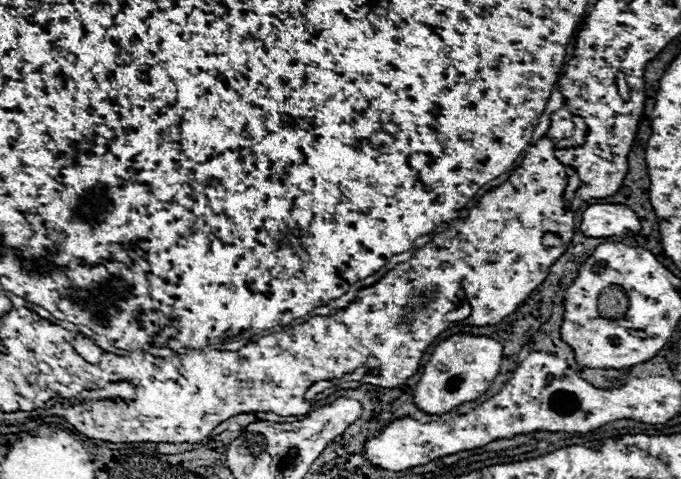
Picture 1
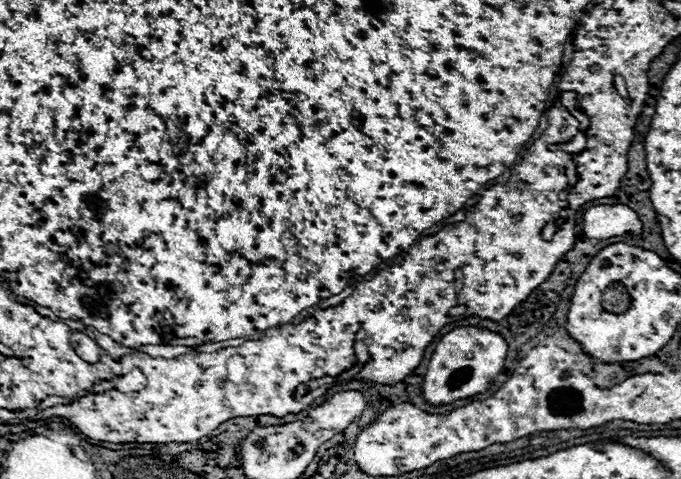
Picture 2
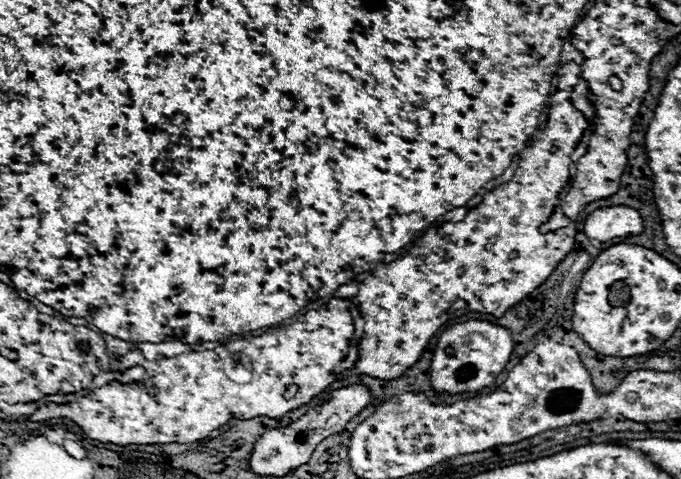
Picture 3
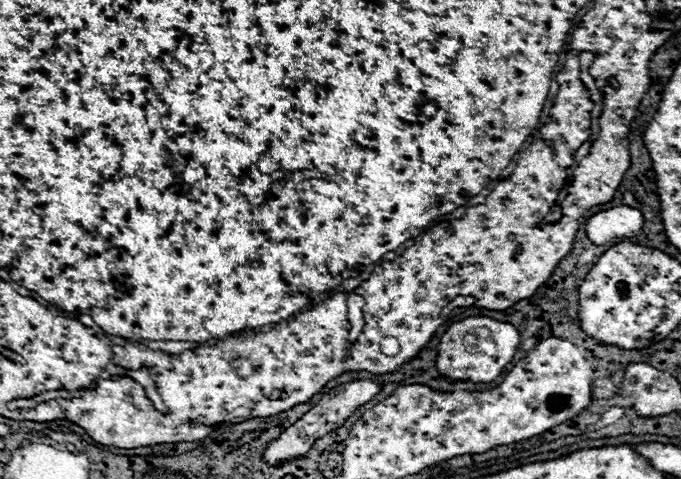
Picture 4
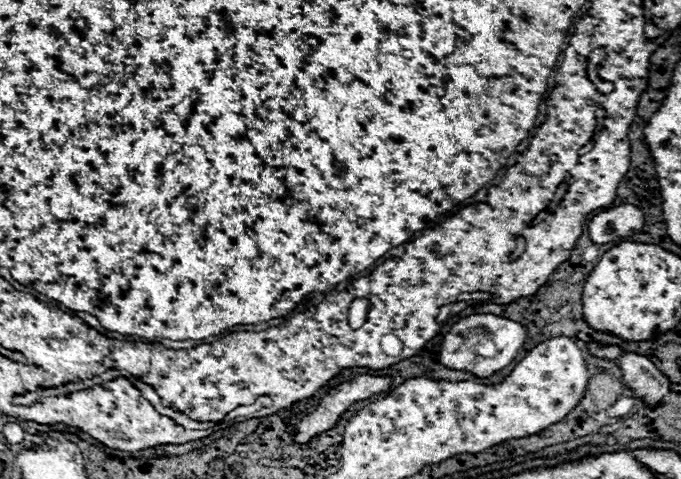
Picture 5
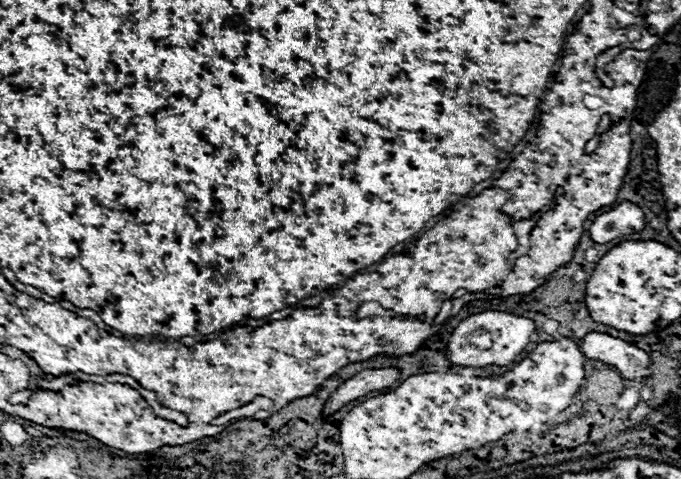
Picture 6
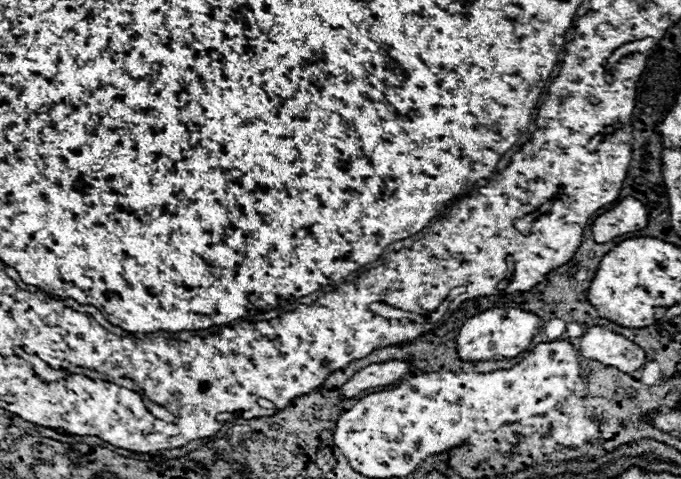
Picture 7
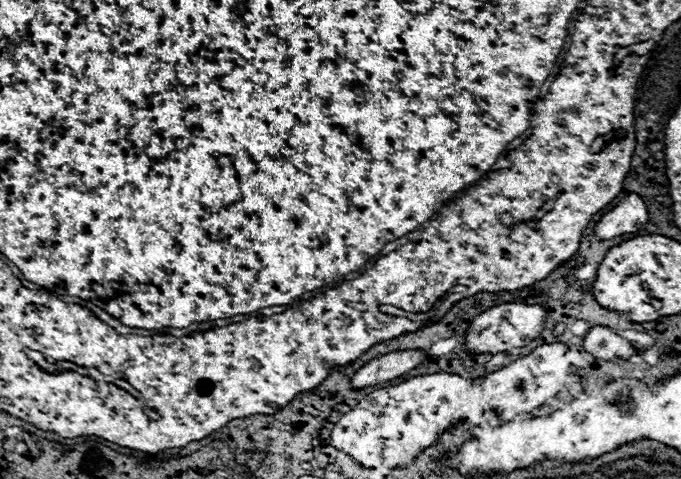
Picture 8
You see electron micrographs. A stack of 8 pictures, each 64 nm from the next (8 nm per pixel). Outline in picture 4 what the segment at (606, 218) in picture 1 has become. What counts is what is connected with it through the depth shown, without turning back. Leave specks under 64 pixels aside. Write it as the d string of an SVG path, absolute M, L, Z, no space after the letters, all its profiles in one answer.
M616 206L588 218L586 236L594 244L606 244L612 238L636 236L642 230L642 224L644 224L644 216L640 214L640 210L630 206Z

